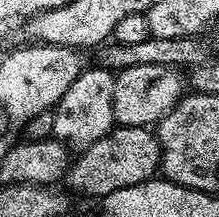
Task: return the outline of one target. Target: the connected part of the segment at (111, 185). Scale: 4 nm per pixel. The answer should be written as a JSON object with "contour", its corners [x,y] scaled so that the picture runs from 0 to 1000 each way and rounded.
{"contour":[[[653,576],[525,585],[470,641],[384,673],[320,756],[306,834],[388,889],[457,917],[562,862],[616,862],[658,834],[703,829],[735,774],[735,659],[694,590]]]}

